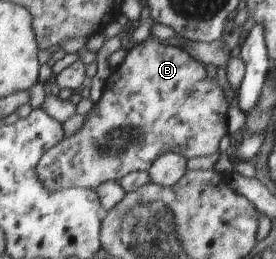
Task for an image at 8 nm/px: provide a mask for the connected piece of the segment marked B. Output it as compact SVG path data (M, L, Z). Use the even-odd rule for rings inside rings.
M153 36L133 45L125 57L110 71L102 86L102 93L93 108L86 114L82 128L71 137L47 150L37 164L37 176L50 192L81 187L93 189L107 181L118 181L127 173L146 171L150 164L166 152L180 154L186 160L204 157L217 150L219 140L227 130L227 98L217 81L209 78L209 90L203 90L207 82L205 66L181 48L162 44Z

